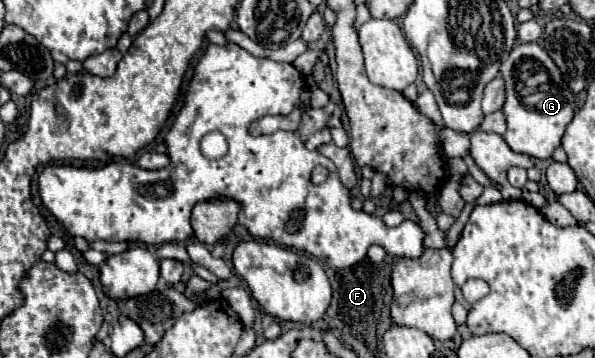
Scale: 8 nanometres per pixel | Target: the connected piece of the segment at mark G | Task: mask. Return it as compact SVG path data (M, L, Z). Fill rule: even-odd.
M521 43L513 47L509 57L501 63L501 75L505 79L507 101L503 113L507 117L505 143L515 153L525 153L535 159L549 159L553 151L561 145L565 127L577 113L575 95L565 83L559 67L547 55L539 43Z

